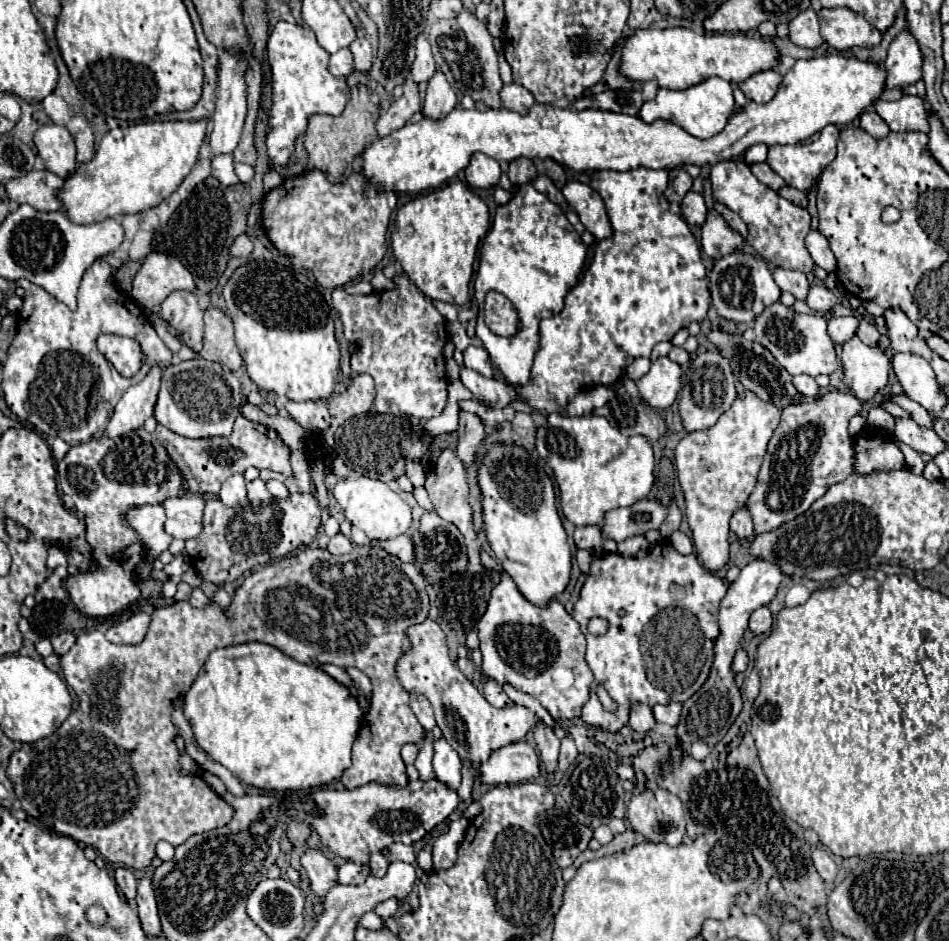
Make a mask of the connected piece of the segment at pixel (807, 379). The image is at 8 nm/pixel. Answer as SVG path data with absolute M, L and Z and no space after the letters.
M804 374L794 376L794 378L792 378L792 384L796 386L796 390L798 390L800 394L804 394L804 396L810 398L810 400L814 400L814 398L820 394L820 388L818 388L818 384L814 382L812 376L804 376Z

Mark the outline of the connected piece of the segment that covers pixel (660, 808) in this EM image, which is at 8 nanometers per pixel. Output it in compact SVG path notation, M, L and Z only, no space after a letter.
M646 786L632 796L628 804L628 822L650 842L678 846L686 834L680 800L658 786Z

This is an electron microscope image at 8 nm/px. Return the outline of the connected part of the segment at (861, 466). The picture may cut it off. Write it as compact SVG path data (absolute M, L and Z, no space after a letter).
M864 432L856 444L854 472L868 474L876 470L900 470L904 466L904 454L892 440L886 440L880 434Z

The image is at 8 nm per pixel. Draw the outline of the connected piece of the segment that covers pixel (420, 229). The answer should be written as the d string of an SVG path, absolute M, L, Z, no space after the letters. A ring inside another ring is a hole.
M454 180L428 194L416 196L398 208L396 230L392 232L392 252L406 276L424 296L464 306L468 302L468 284L474 272L476 250L488 228L490 214L484 200L464 182ZM406 228L412 228L412 232L406 232Z

